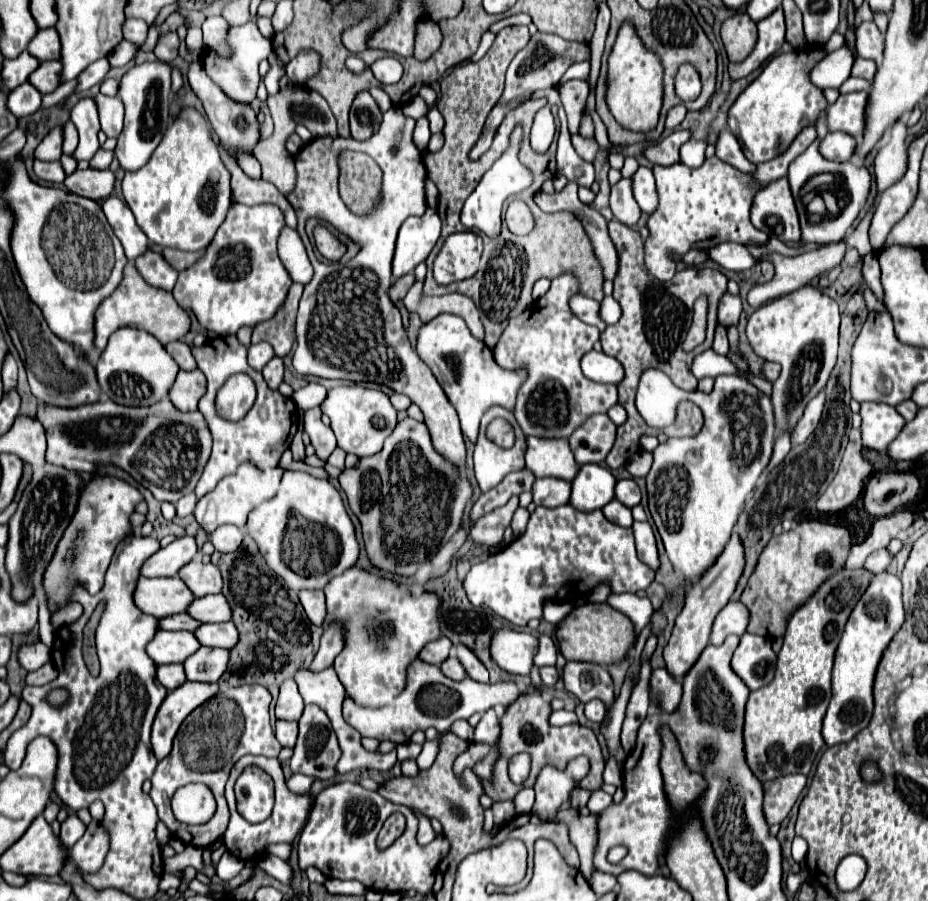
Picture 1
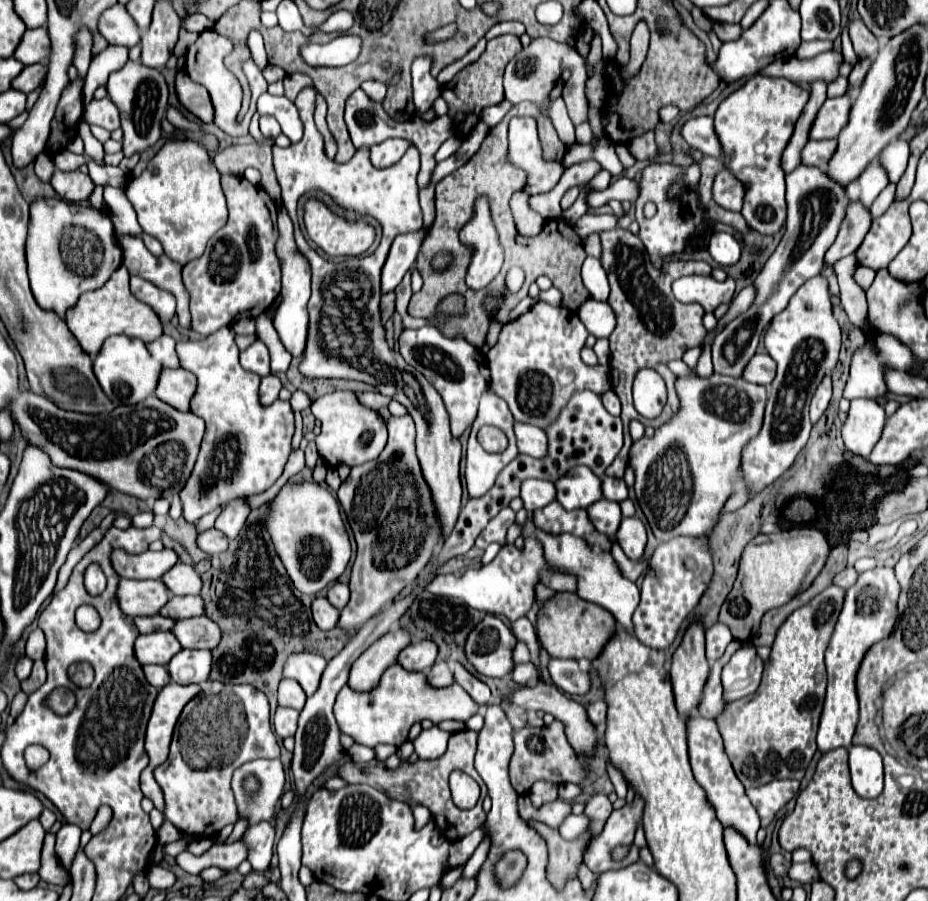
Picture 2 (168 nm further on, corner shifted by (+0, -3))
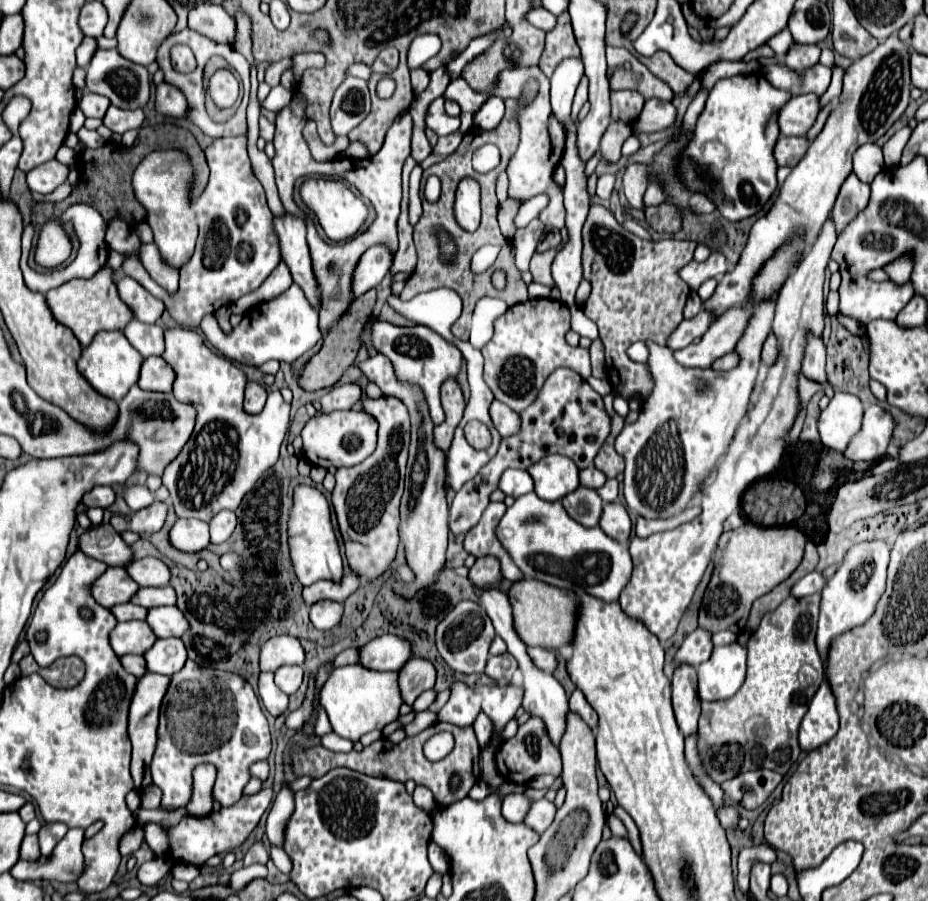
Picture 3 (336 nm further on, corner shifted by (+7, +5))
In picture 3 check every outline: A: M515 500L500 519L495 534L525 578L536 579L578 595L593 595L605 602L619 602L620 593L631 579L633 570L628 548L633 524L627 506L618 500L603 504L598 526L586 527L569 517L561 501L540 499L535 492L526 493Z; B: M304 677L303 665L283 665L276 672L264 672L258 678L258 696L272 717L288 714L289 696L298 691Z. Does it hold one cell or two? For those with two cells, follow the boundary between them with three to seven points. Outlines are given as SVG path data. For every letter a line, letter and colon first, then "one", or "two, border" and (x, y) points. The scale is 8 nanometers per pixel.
A: two, border (598, 526), (618, 542), (627, 545)
B: two, border (274, 672), (273, 680), (275, 684), (288, 696)

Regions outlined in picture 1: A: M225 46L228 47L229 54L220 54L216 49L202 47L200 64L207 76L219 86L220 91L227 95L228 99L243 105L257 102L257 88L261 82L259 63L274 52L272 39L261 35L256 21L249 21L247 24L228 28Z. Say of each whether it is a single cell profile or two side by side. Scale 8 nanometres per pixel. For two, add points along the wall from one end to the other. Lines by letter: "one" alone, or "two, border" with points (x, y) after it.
A: one

